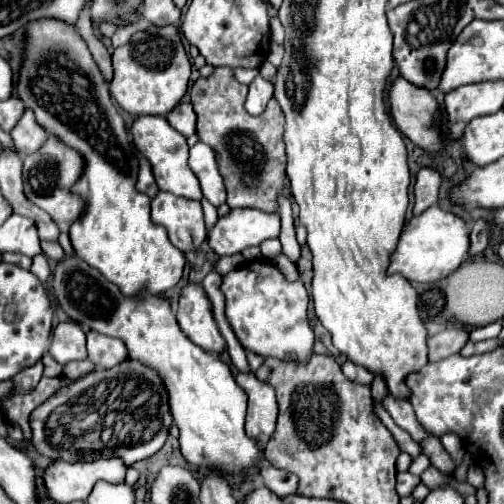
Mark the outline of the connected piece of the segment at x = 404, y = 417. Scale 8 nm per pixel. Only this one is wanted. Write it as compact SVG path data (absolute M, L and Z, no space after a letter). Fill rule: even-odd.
M390 394L386 396L384 400L384 408L388 410L388 414L392 416L392 420L402 428L406 430L416 442L422 442L426 438L430 438L430 432L426 432L420 424L418 424L418 418L414 416L414 408L408 400L394 400Z

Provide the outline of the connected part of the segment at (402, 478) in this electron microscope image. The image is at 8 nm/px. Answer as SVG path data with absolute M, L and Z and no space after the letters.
M410 472L398 474L398 482L396 482L396 492L398 492L398 496L400 496L400 498L410 496L412 490L416 488L416 484L420 484L420 478L418 478L418 476L412 476Z

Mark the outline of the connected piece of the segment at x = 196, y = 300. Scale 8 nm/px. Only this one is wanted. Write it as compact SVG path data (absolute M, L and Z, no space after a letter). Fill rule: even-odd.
M188 284L182 290L176 318L182 332L206 352L220 354L226 348L226 340L222 340L222 334L218 332L210 302L200 284Z

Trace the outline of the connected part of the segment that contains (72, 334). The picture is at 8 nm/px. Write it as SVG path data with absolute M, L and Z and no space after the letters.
M66 320L54 328L50 354L56 362L66 364L72 360L86 360L86 336L78 322Z

